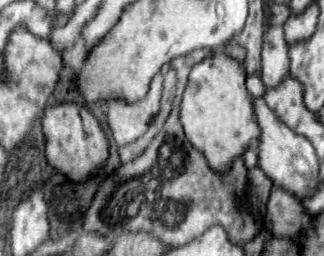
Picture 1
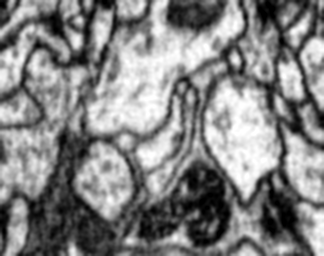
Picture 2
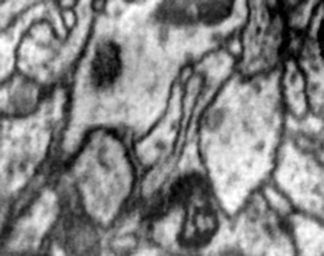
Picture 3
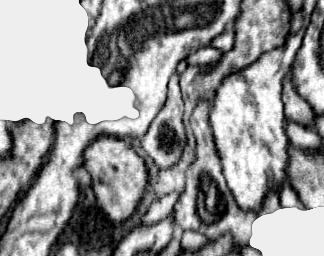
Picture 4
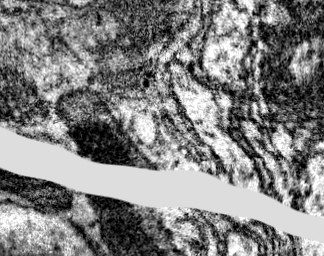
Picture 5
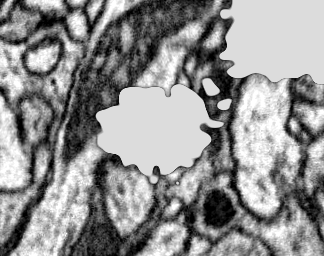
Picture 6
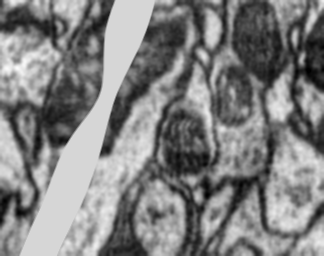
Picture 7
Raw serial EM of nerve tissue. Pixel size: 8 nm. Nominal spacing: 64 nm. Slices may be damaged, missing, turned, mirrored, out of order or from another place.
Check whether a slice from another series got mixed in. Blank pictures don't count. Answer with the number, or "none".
5

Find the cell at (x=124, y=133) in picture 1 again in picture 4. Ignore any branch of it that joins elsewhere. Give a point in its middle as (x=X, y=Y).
(x=164, y=143)

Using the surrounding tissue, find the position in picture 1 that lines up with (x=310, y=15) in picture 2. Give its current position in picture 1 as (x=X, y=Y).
(x=308, y=11)

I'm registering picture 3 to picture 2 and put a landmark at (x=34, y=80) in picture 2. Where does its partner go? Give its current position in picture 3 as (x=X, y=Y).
(x=28, y=62)

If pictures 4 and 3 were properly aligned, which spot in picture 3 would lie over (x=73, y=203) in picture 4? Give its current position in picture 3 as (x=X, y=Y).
(x=66, y=215)

